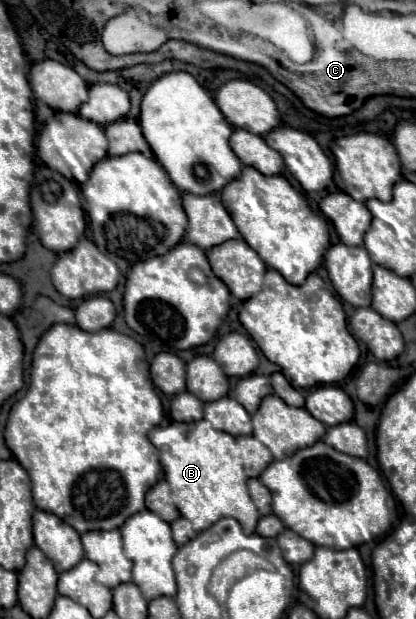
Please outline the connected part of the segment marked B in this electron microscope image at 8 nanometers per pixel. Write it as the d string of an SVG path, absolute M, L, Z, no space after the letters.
M172 422L166 428L156 426L150 432L150 442L158 448L166 482L170 484L174 504L180 514L190 520L196 532L208 530L220 518L236 518L246 534L252 534L258 524L258 510L250 500L240 456L240 446L234 436L212 428L210 422Z

